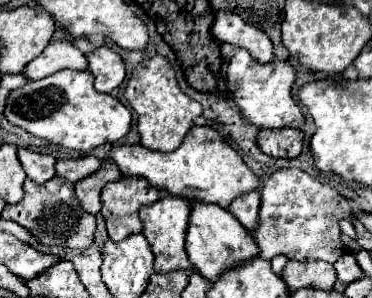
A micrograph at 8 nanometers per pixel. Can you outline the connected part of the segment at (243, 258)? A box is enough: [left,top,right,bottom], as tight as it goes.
[186,202,258,282]

